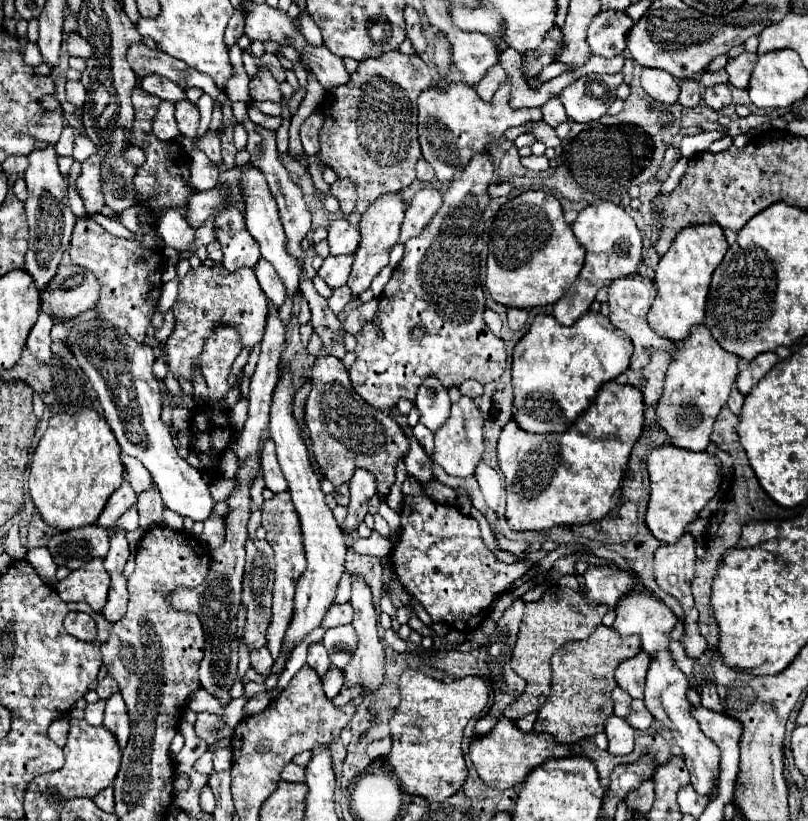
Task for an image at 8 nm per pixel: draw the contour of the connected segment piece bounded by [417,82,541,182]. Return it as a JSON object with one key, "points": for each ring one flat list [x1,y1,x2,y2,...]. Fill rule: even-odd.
{"points":[[457,82,449,84,447,92,429,88,419,96,419,144,423,158,431,164,439,182,451,182,459,172,463,172,473,156,487,152,507,128,541,120,541,108,511,110,509,90,511,86,505,82,489,102,483,102,473,88]]}

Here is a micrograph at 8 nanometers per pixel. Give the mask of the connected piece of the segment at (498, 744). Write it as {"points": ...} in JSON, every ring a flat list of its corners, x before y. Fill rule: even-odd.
{"points":[[501,718,497,722,497,728,485,736,485,740,473,740,471,742,471,760,477,768,477,774,487,786,505,790,513,788,531,772,531,768,543,764,545,760,553,758,553,748,557,746,557,740,549,734,523,734,511,720]]}

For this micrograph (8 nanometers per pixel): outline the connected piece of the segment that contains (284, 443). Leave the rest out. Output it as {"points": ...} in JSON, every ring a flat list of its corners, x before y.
{"points":[[285,370,283,378,279,380,275,394,273,394,273,404,271,404,271,438,277,448,277,460,279,466,285,474,285,480,289,484,289,494,295,504,295,510,301,518,301,528,303,528,303,542,305,542,305,556,307,556,307,570,301,576,301,582,297,582,297,594,295,594,295,616,289,626,289,636,285,638,285,652,281,654,281,660,273,664,273,672,281,672,285,666,285,654,287,650,293,650,301,640,321,626,321,620,325,618,325,612,333,606,335,592,337,592,337,582,343,574,343,562,345,562,345,540,343,532,337,526,337,520,333,518,331,510,325,504,325,494,321,492,321,482,313,472,313,466,309,462,307,448,299,436,297,422,293,418,293,382,291,382,291,372]]}

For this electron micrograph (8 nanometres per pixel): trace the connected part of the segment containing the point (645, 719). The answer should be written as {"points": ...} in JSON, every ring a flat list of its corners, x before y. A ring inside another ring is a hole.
{"points":[[633,700,631,702,631,712,627,716,627,722,635,728,635,730,647,730,653,722,653,716,649,716,643,700]]}

